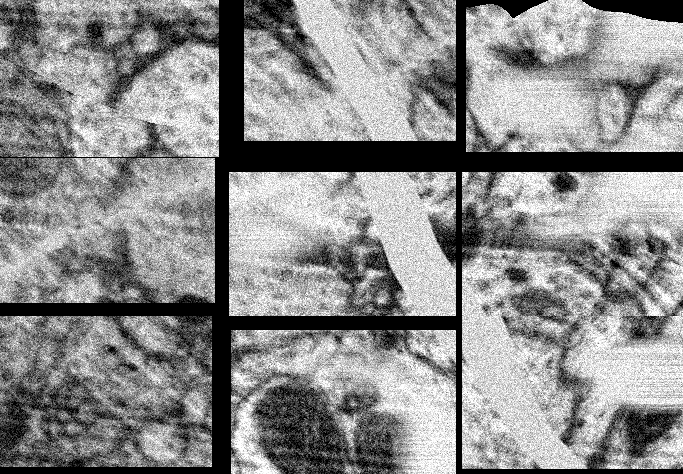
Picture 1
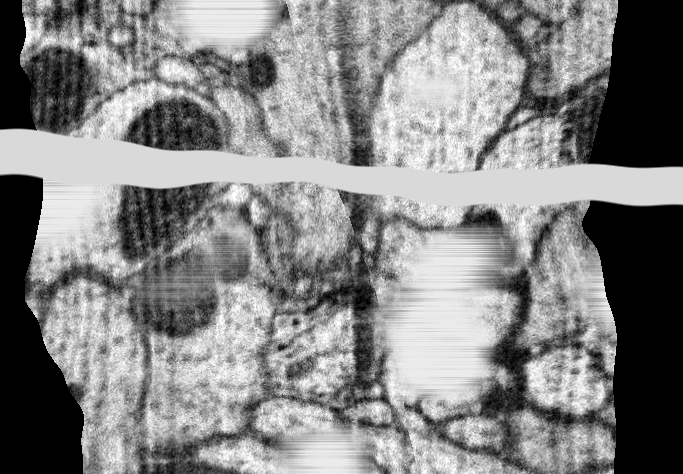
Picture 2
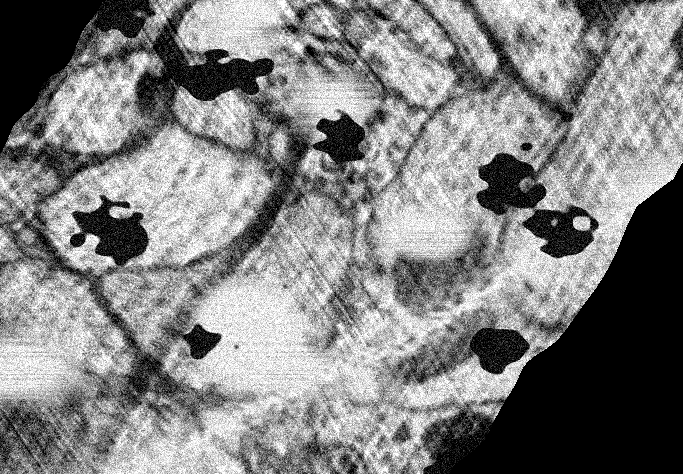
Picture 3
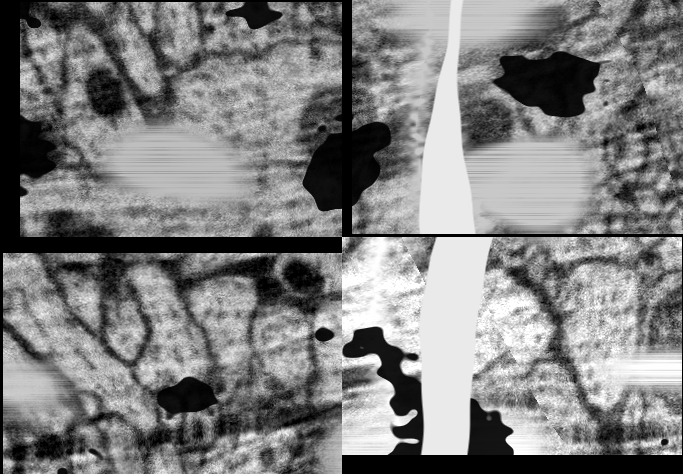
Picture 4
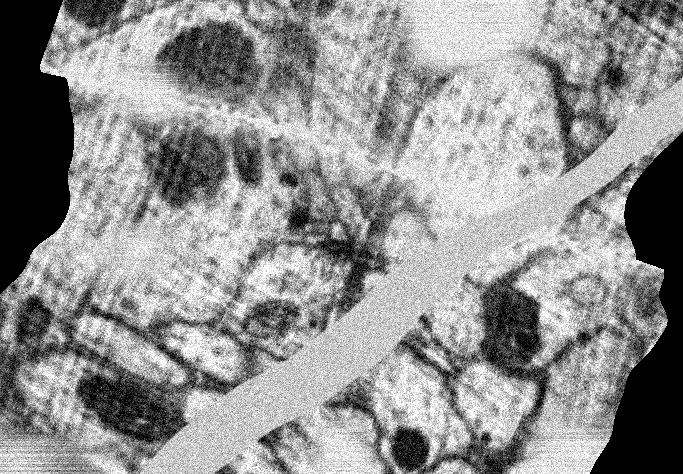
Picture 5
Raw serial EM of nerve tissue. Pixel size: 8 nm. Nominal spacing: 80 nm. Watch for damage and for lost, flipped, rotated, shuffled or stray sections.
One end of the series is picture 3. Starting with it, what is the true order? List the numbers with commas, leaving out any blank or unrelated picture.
3, 4, 2, 1, 5

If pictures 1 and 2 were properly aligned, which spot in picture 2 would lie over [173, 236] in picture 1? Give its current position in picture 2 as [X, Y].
[310, 5]

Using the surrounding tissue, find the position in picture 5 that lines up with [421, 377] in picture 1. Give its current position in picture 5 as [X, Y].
[251, 247]

